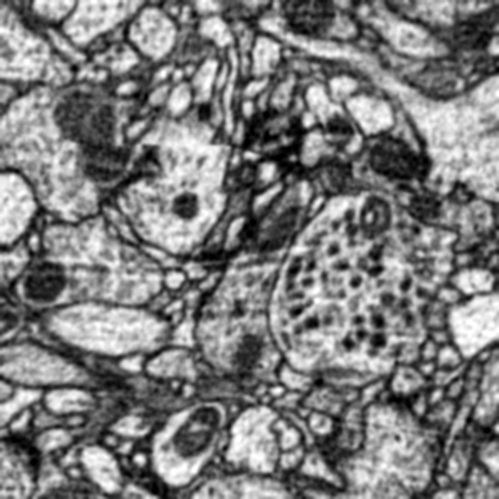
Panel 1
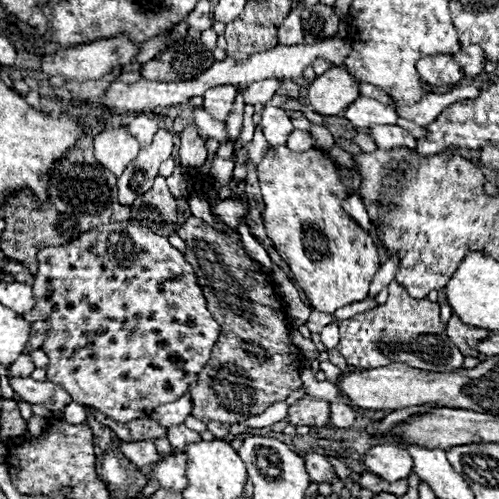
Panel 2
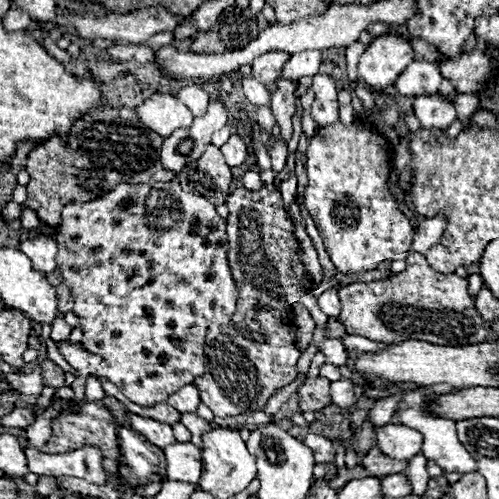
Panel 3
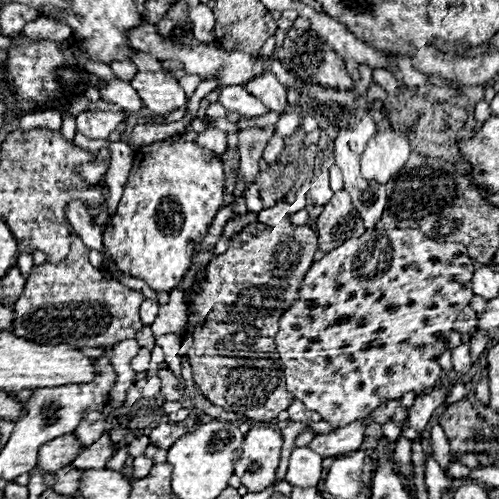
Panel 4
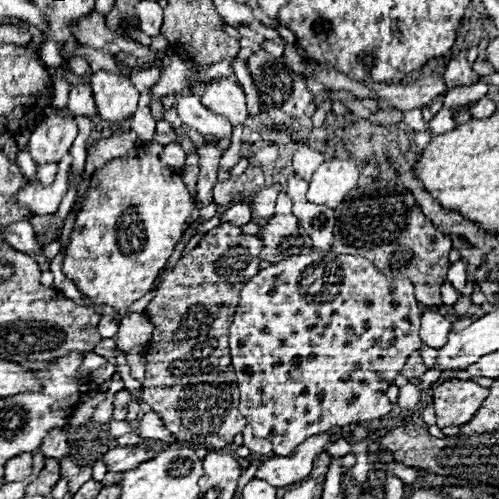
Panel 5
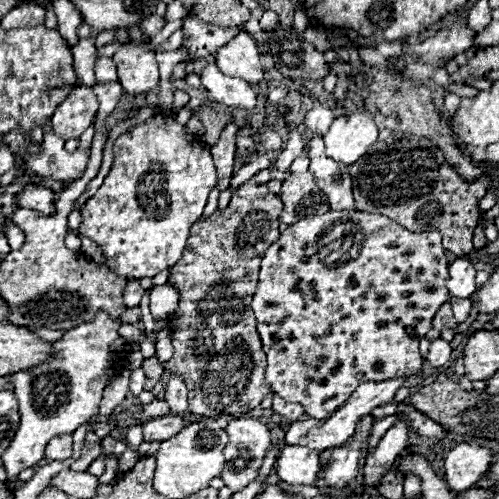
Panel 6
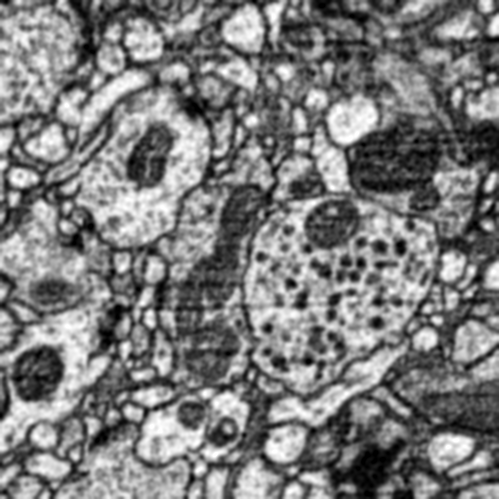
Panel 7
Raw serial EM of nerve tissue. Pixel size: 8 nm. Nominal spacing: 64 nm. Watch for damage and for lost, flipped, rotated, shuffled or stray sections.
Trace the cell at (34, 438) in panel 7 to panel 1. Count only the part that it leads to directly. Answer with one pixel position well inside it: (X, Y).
(65, 401)

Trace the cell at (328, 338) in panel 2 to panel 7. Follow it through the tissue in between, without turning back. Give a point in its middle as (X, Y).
(122, 261)

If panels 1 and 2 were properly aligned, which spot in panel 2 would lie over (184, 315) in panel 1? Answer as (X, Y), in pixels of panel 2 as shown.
(313, 368)

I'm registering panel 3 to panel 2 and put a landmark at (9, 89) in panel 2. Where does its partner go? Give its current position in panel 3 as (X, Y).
(46, 48)

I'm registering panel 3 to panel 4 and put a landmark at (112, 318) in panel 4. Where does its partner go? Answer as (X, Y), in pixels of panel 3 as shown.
(375, 314)

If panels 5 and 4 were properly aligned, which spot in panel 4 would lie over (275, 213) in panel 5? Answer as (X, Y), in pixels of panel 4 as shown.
(330, 195)

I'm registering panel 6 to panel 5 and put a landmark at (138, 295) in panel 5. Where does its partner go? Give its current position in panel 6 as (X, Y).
(167, 263)

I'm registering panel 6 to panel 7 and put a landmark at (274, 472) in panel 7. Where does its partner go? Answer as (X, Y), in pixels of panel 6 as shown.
(295, 494)

